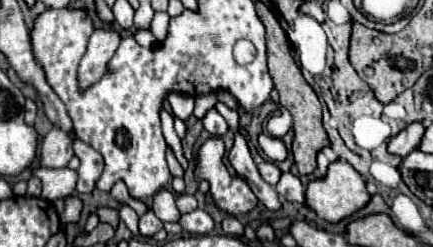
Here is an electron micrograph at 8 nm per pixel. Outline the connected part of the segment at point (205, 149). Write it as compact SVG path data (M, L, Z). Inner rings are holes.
M208 139L198 153L196 179L210 181L210 193L214 203L228 213L246 213L256 207L258 199L250 187L240 179L232 177L222 161L224 143L222 139Z

